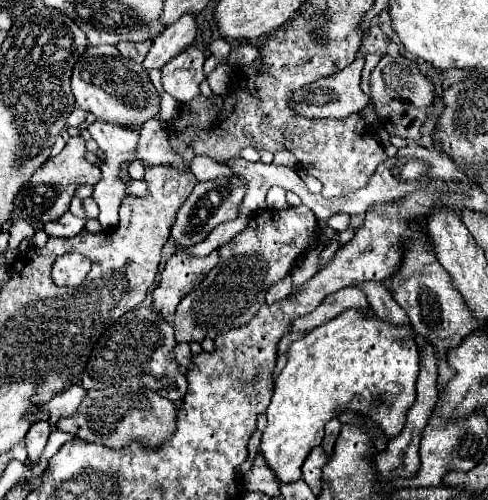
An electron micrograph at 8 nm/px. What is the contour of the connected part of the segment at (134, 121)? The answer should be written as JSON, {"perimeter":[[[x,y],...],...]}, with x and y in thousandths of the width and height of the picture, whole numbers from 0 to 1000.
{"perimeter":[[[230,90],[180,94],[152,134],[143,158],[156,210],[197,230],[197,238],[287,262],[291,250],[328,230],[328,186],[316,178],[295,130],[283,130],[242,106]]]}

